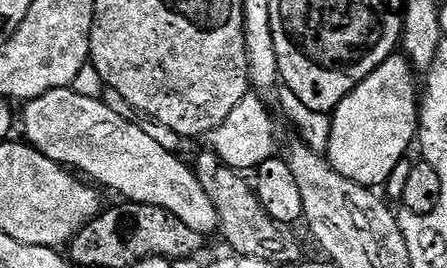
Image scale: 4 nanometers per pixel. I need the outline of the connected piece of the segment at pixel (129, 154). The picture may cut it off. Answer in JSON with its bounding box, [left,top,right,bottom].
[23,87,219,234]

